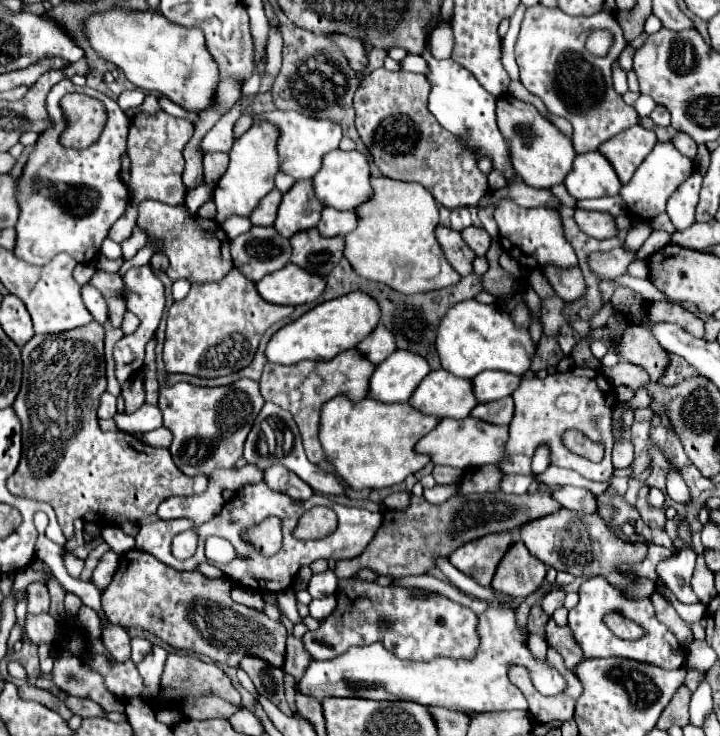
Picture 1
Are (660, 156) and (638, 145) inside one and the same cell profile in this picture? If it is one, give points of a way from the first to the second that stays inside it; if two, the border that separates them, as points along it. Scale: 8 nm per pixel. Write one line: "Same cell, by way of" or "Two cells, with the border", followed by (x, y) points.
Two cells, with the border (622, 184), (628, 183), (631, 180), (637, 167), (643, 163), (658, 142)

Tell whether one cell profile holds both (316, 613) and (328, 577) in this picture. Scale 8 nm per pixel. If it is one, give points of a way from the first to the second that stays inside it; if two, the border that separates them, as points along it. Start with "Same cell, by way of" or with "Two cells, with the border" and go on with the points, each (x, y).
Two cells, with the border (313, 598), (322, 599), (324, 597), (329, 597), (330, 595), (335, 594)

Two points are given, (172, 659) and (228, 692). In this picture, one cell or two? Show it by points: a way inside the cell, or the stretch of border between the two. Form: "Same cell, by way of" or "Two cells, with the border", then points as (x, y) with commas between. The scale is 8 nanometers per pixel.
Same cell, by way of (199, 676)

